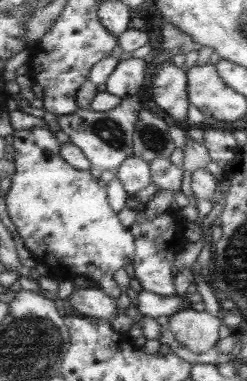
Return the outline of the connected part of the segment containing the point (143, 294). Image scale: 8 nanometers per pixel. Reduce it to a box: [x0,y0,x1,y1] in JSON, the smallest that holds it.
[137,289,191,319]

